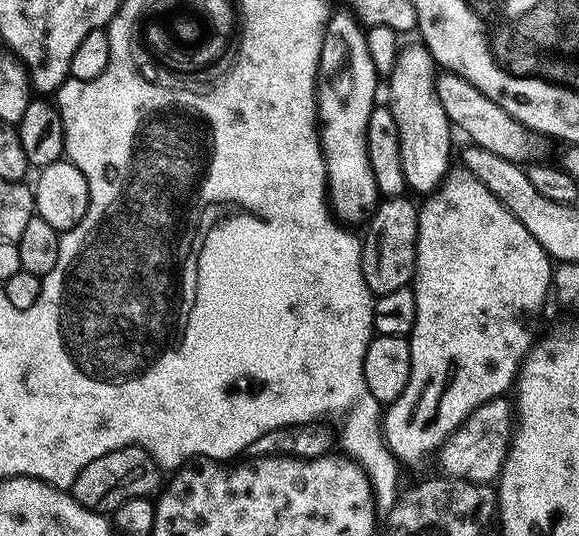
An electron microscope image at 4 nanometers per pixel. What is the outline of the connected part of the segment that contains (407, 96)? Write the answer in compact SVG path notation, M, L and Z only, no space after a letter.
M416 42L416 44L411 44L402 49L399 53L399 57L397 58L397 62L395 63L395 68L389 74L389 80L391 80L391 101L389 101L389 107L391 113L393 114L393 118L397 122L397 130L399 131L399 145L401 146L401 170L403 171L403 183L406 185L408 189L411 188L415 192L427 192L426 194L431 194L436 191L443 184L445 180L447 180L449 176L449 170L447 167L451 164L451 124L445 114L445 110L441 106L441 102L437 98L437 94L435 93L435 61L431 57L431 52L426 48L422 43Z

